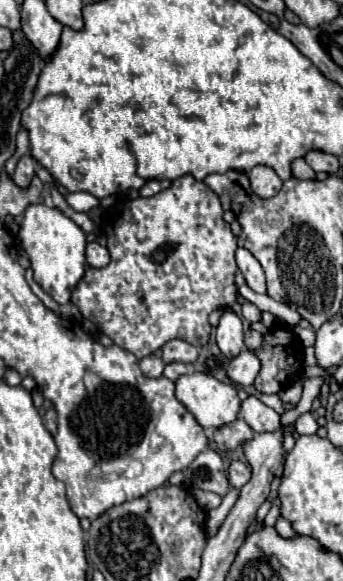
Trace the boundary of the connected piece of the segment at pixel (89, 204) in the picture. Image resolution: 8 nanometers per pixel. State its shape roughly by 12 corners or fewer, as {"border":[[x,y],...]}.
{"border":[[84,191],[68,193],[66,201],[74,211],[88,213],[100,201]]}

